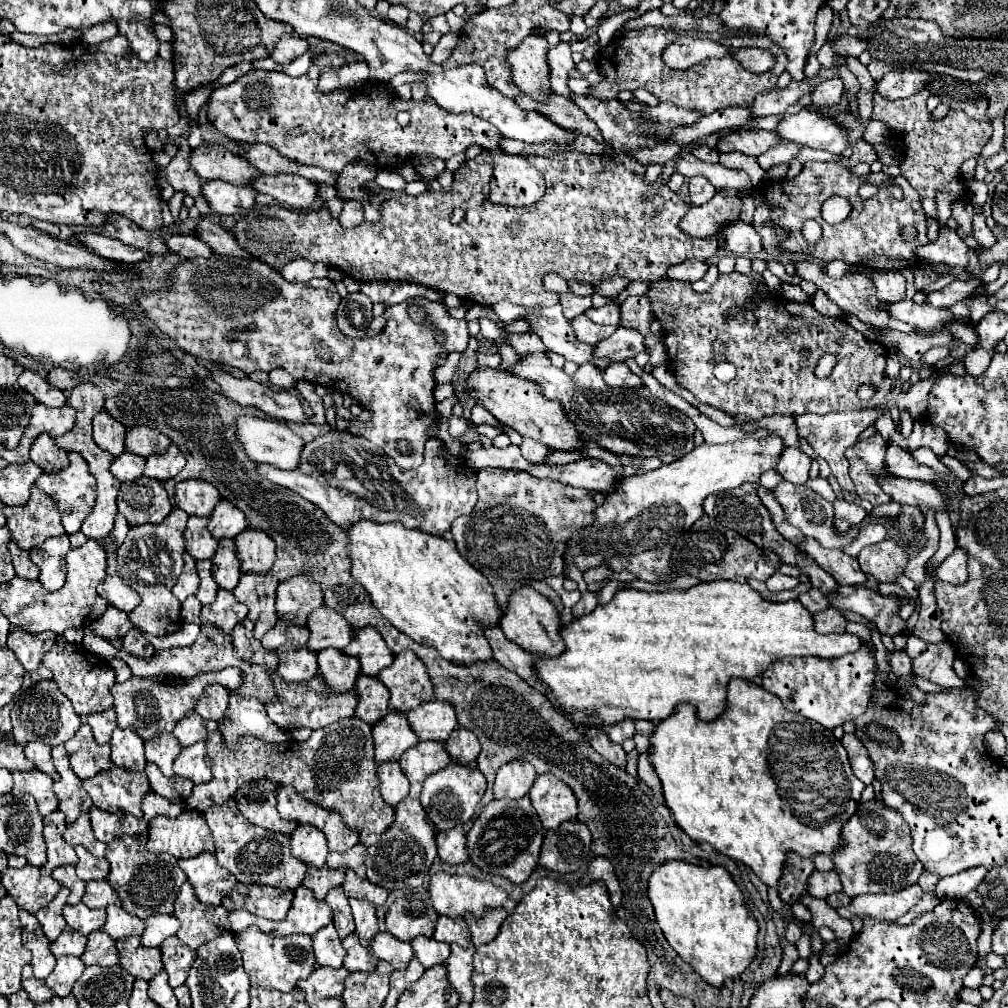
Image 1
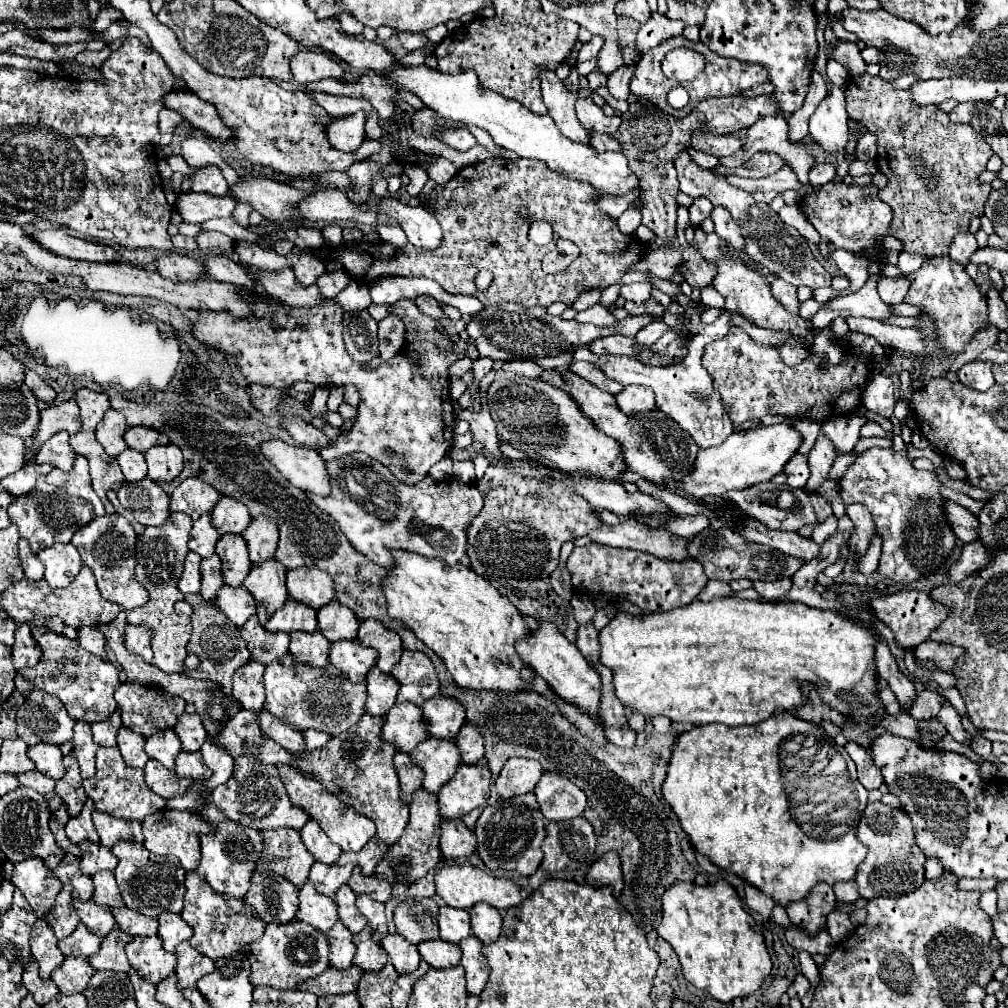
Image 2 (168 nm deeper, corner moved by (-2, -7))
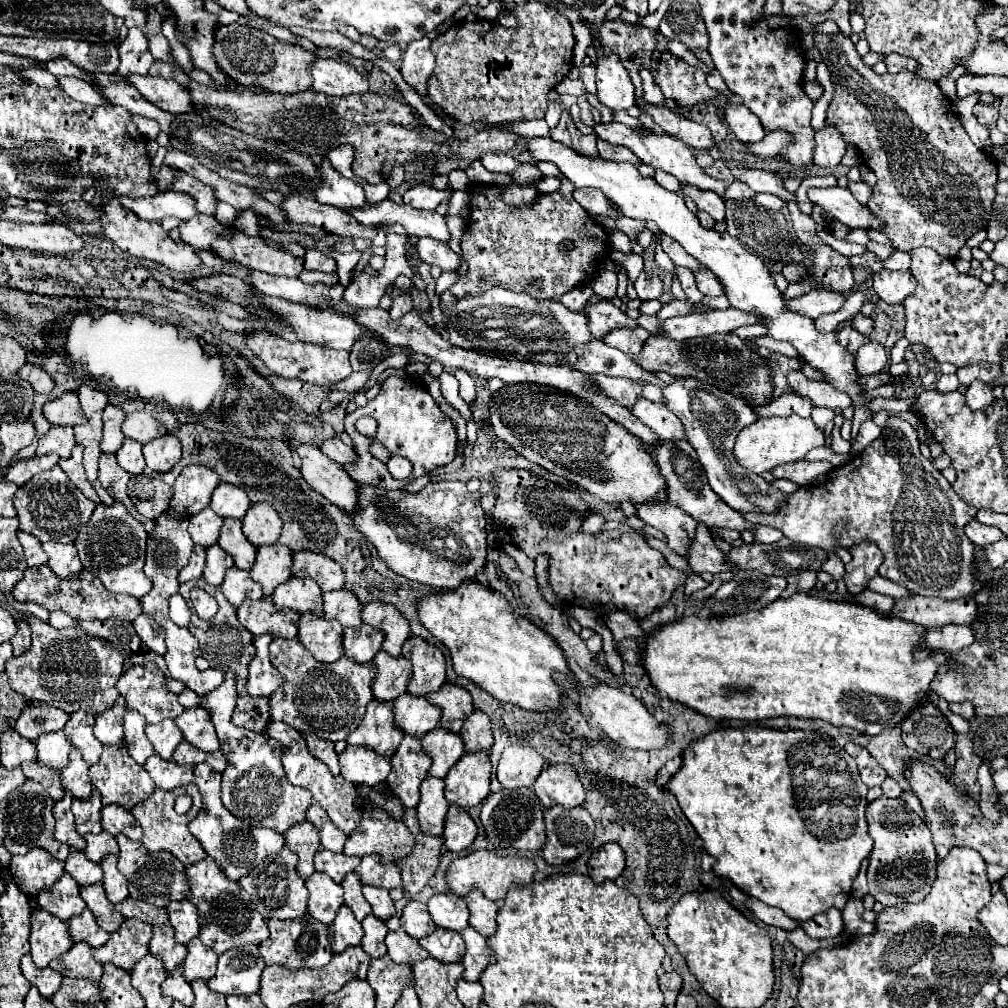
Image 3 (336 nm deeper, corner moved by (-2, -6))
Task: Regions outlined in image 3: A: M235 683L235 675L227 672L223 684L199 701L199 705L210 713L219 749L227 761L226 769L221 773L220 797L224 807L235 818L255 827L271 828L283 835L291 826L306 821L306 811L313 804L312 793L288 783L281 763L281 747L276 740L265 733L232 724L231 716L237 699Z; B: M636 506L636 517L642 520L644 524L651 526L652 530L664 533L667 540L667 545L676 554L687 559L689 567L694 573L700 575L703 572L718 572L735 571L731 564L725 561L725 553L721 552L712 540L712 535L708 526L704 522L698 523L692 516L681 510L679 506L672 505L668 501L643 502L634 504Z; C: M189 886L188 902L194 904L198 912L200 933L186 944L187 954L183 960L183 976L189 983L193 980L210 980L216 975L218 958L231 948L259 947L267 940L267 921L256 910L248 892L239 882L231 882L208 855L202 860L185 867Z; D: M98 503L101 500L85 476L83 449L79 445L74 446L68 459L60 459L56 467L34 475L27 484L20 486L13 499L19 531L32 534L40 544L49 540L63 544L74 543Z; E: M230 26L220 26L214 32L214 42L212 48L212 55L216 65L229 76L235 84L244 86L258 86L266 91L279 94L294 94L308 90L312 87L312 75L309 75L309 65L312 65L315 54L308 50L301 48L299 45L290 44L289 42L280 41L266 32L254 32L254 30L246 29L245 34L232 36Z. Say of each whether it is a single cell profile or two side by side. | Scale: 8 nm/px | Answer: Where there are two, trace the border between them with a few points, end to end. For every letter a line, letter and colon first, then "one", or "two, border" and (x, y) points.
A: one
B: two, border (699, 523), (694, 530), (692, 539), (686, 546), (687, 558)
C: two, border (198, 937), (205, 946), (210, 947), (218, 955)
D: two, border (57, 464), (65, 475), (96, 504)
E: one

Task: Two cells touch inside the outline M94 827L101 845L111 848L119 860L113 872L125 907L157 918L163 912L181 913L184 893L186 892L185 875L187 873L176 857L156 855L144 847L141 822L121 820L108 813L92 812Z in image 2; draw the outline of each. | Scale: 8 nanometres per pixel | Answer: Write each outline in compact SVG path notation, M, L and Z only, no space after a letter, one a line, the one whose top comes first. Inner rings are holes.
M97 810L92 812L92 820L101 845L111 848L119 841L143 843L141 822L137 820L121 820Z
M119 841L111 847L112 853L119 860L113 872L125 907L143 913L143 915L157 918L163 912L181 913L183 909L184 893L186 892L185 875L187 873L176 857L156 855L144 847L143 843Z

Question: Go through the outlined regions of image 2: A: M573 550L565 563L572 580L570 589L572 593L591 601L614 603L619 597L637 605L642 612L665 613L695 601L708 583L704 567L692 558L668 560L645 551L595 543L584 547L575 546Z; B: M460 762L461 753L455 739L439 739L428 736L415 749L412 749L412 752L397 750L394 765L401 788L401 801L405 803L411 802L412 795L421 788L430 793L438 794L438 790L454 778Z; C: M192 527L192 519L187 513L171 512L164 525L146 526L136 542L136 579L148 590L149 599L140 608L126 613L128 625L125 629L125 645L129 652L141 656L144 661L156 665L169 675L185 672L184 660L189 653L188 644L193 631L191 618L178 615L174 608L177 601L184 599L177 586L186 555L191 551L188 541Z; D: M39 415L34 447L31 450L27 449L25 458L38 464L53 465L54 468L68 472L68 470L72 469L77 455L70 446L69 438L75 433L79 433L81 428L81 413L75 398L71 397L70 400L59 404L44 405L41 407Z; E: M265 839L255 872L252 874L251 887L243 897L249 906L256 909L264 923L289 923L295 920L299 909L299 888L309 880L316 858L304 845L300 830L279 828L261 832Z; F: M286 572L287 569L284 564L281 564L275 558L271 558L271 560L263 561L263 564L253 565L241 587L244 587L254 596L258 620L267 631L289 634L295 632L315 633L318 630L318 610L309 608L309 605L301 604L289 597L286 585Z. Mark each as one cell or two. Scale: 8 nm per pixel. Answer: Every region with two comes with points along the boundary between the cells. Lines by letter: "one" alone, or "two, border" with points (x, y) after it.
A: one
B: two, border (409, 752), (409, 756), (423, 771), (423, 787)
C: two, border (128, 624), (145, 624), (152, 629), (150, 640), (152, 663)
D: two, border (71, 435), (63, 430), (55, 432), (37, 449), (32, 459)
E: two, border (255, 871), (283, 875), (299, 887)
F: two, border (288, 596), (282, 606), (267, 619), (265, 625)

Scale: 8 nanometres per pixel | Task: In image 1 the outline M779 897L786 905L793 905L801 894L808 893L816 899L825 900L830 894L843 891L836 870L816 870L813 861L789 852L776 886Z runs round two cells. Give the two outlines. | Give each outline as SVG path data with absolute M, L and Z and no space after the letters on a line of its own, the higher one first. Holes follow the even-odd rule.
M789 852L781 879L776 886L779 897L786 905L793 905L801 894L807 893L807 881L813 870L815 867L810 858L799 857L798 853Z
M813 870L807 881L807 893L816 899L825 900L830 894L840 893L843 891L840 877L836 870Z

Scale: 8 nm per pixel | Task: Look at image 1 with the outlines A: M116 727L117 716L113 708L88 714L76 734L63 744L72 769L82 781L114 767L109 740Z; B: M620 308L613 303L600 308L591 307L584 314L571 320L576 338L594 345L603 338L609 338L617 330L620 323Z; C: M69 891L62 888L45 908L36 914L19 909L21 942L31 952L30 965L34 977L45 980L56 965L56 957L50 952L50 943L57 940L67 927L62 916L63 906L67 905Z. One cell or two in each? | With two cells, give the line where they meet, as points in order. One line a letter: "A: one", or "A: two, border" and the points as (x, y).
A: two, border (83, 720), (88, 724), (93, 738), (98, 743), (108, 743)
B: two, border (583, 314), (598, 324), (612, 324), (616, 327)
C: two, border (35, 914), (43, 934), (50, 942)

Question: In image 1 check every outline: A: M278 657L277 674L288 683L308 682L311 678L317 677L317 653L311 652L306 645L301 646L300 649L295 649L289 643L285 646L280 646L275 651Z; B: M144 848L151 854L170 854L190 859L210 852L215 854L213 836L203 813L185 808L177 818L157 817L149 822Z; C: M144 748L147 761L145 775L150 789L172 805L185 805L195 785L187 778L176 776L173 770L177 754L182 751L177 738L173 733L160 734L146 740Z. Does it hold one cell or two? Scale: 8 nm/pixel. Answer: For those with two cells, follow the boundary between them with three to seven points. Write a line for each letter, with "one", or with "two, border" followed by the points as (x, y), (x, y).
A: one
B: one
C: two, border (147, 763), (152, 762), (168, 777), (174, 775)

